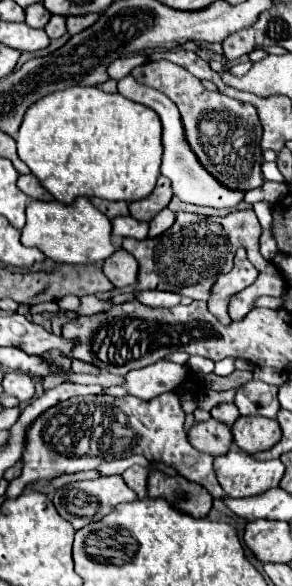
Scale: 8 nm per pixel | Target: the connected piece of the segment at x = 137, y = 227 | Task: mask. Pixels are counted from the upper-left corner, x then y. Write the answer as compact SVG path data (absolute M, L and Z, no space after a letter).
M114 217L112 219L112 235L144 239L148 235L148 223L138 221L134 217Z

